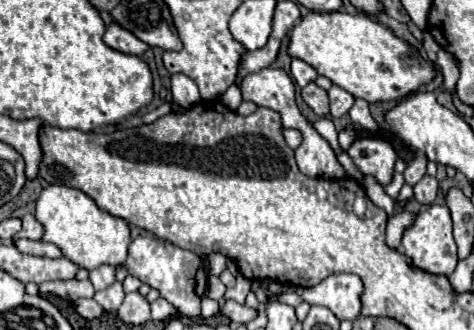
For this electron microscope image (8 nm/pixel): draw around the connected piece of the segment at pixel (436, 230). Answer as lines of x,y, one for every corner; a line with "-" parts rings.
430,205
428,209
420,211
414,219
414,223
404,231
402,237
404,255
412,259
412,263
432,275
450,275
456,269
458,257
456,257
456,243
452,237
452,219
448,207
442,205

